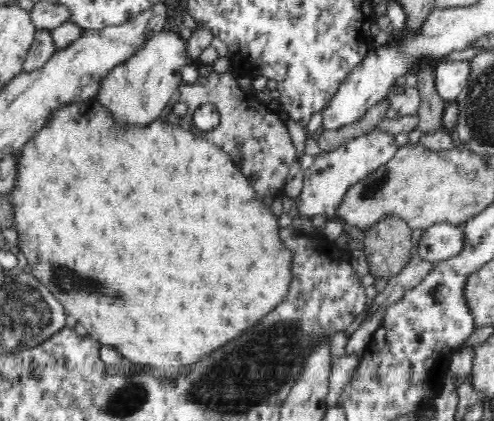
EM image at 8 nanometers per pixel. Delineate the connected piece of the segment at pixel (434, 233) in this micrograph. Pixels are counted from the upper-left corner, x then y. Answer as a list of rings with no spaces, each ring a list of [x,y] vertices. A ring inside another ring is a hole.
[[[439,223],[426,228],[422,233],[418,256],[437,264],[449,260],[462,250],[462,228],[458,225]]]

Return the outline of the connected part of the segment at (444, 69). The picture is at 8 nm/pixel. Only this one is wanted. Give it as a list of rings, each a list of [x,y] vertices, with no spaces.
[[[439,58],[436,65],[436,87],[447,101],[456,101],[463,91],[472,72],[473,58],[446,60]]]

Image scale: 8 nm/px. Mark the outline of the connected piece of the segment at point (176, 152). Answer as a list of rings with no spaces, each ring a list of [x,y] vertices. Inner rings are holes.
[[[93,99],[70,104],[68,108],[62,108],[53,122],[23,147],[25,152],[22,154],[19,186],[13,196],[10,196],[16,211],[16,229],[20,239],[17,250],[22,251],[27,257],[32,266],[31,274],[58,298],[64,313],[77,319],[78,323],[87,329],[88,334],[96,337],[101,345],[114,347],[126,360],[130,360],[133,366],[144,364],[144,368],[149,368],[145,374],[152,372],[151,378],[157,382],[164,380],[171,382],[180,378],[182,374],[188,374],[188,370],[194,364],[206,360],[212,352],[246,336],[254,326],[258,326],[264,318],[268,318],[268,314],[272,314],[281,306],[288,298],[294,282],[294,254],[282,238],[278,222],[280,216],[272,210],[272,206],[266,204],[264,197],[259,196],[229,152],[216,146],[209,138],[197,136],[192,131],[184,130],[162,118],[158,118],[149,127],[136,130],[114,130],[104,118],[101,108],[97,103],[94,104]],[[96,124],[100,124],[100,130],[94,130]],[[100,280],[106,282],[106,286],[110,286],[108,288],[110,292],[112,290],[124,292],[126,302],[106,304],[102,300],[96,300],[104,296],[110,298],[106,286],[102,286]]]

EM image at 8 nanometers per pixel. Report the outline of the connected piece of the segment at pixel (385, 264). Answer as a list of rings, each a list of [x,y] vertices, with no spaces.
[[[387,213],[365,231],[365,255],[376,278],[395,275],[410,262],[413,229],[398,214]]]

